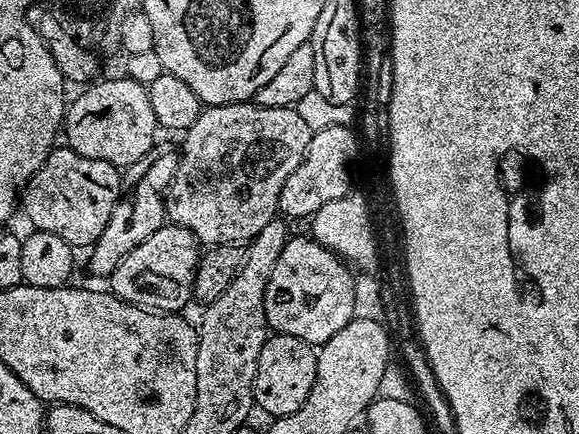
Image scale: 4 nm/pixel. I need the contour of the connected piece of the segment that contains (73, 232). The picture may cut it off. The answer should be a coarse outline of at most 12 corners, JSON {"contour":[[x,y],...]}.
{"contour":[[53,148],[22,190],[31,228],[92,246],[117,166]]}

